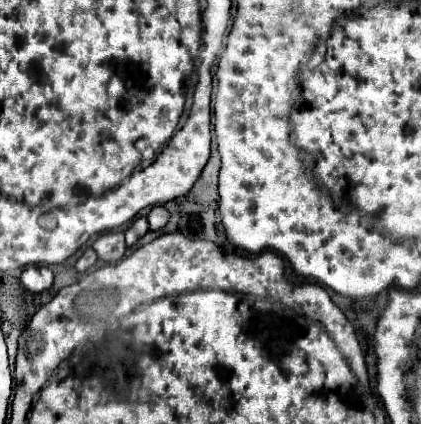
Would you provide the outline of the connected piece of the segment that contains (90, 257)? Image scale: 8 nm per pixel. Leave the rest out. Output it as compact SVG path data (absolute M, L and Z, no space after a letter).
M86 249L84 251L84 255L78 259L78 263L76 263L76 271L78 273L84 273L84 271L88 271L94 263L96 263L96 251L94 249Z

